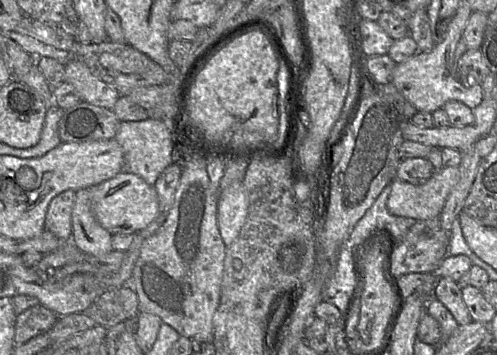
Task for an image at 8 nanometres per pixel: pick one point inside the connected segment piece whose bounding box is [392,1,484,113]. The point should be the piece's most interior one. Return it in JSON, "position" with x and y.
{"position":[428,80]}

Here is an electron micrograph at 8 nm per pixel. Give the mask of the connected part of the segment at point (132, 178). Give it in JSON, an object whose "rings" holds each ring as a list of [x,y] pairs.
{"rings":[[[121,171],[89,189],[94,216],[112,235],[137,233],[146,228],[158,214],[158,196],[154,187],[135,174]]]}

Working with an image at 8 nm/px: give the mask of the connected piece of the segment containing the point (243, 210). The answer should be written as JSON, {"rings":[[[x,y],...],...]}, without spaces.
{"rings":[[[242,181],[219,191],[217,225],[225,246],[231,245],[246,221],[248,200]]]}

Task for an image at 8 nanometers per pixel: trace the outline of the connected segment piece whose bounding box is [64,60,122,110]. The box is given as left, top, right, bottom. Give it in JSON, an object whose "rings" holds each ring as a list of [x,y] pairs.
{"rings":[[[74,60],[64,66],[64,82],[75,88],[82,102],[111,110],[122,96],[114,87],[96,77],[83,62]]]}

